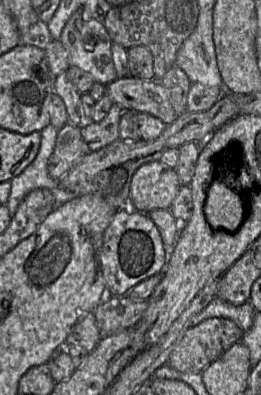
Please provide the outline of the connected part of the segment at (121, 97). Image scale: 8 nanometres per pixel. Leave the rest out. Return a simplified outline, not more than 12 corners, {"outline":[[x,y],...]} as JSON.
{"outline":[[132,76],[106,85],[123,110],[166,125],[179,116],[160,80]]}

